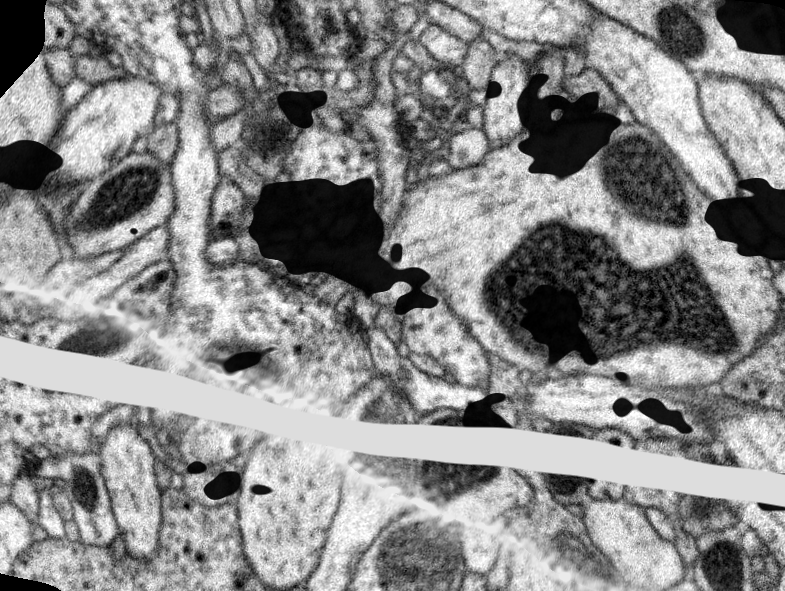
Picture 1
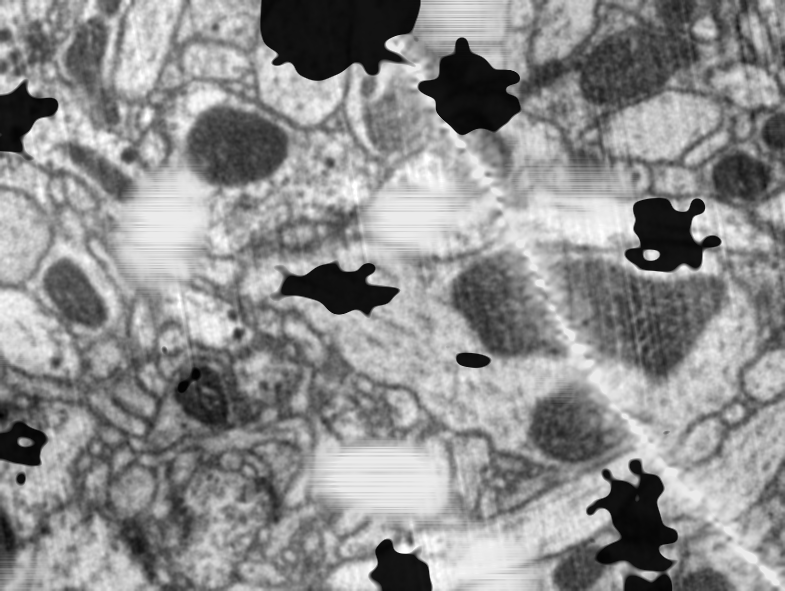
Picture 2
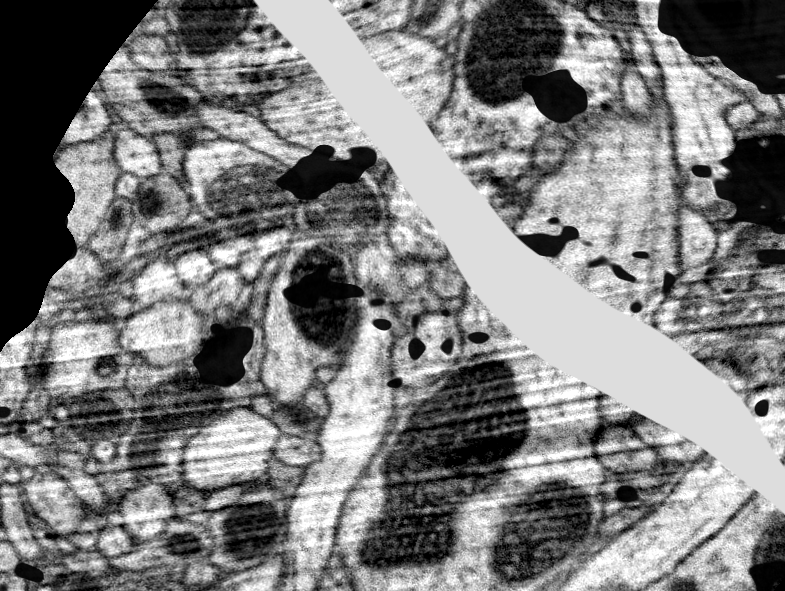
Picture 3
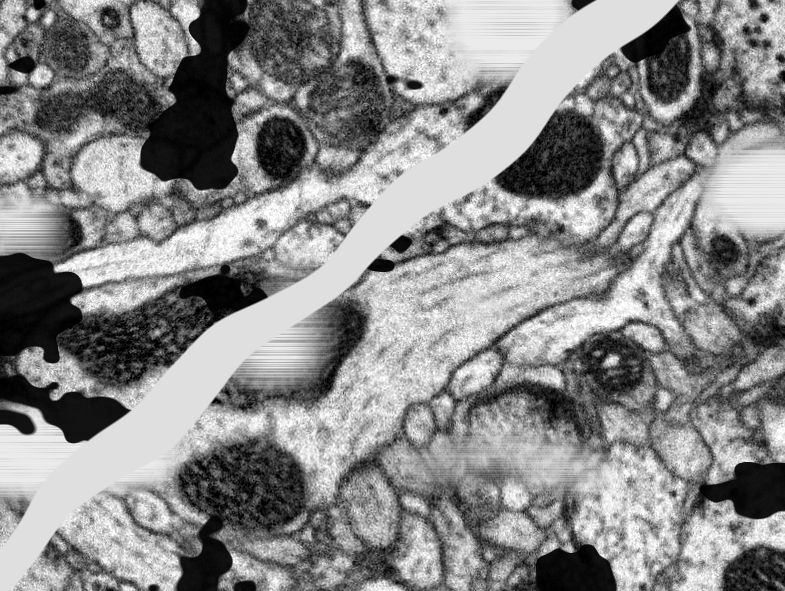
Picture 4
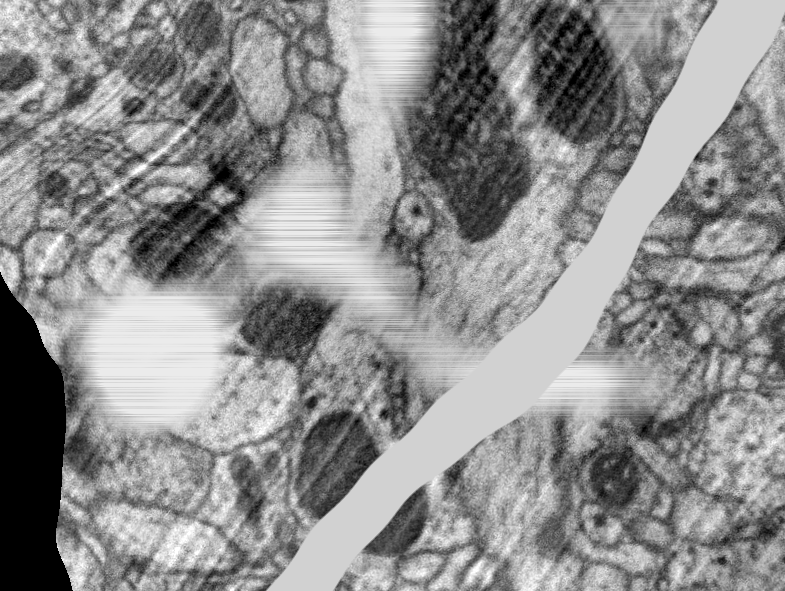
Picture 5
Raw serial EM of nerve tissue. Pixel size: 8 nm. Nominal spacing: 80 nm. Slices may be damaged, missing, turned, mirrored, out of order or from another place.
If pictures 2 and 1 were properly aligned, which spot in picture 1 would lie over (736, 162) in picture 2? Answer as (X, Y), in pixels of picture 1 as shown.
(694, 527)

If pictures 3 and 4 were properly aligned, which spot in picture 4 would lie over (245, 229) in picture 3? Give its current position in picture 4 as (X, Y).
(256, 54)

